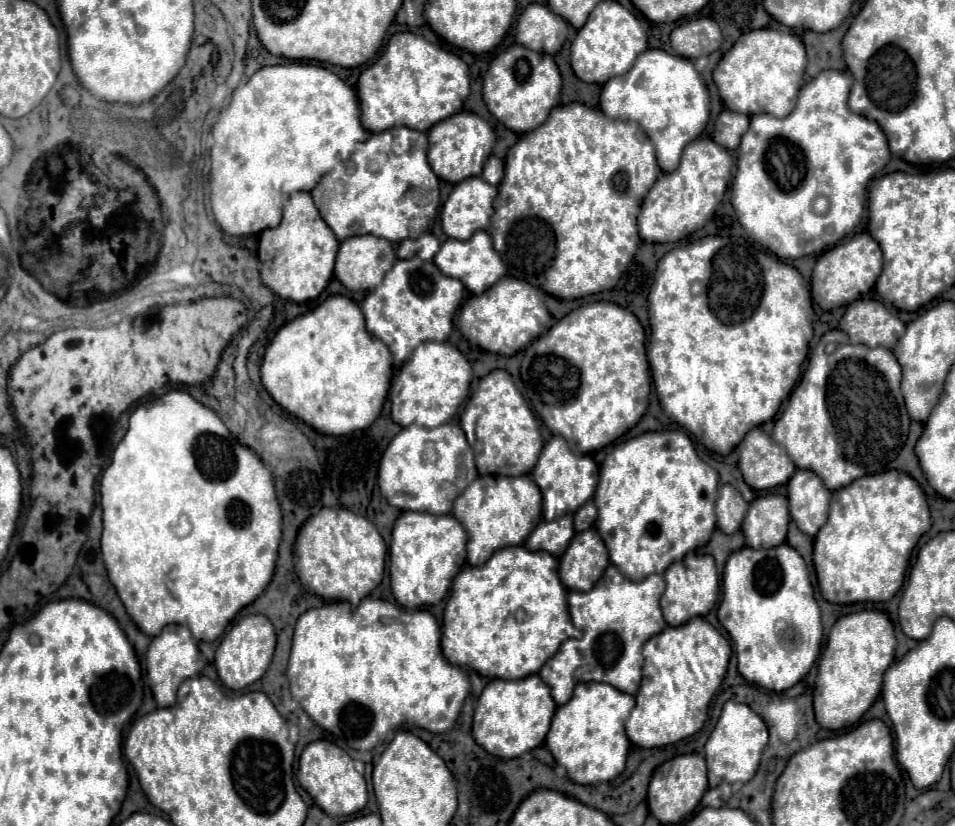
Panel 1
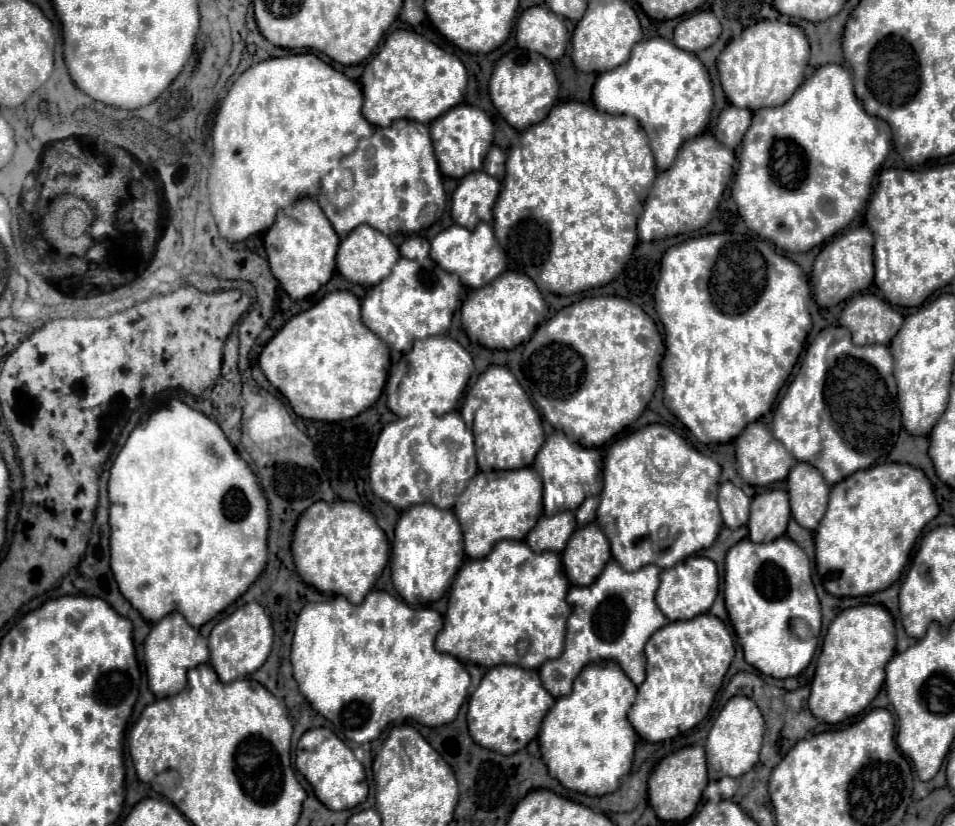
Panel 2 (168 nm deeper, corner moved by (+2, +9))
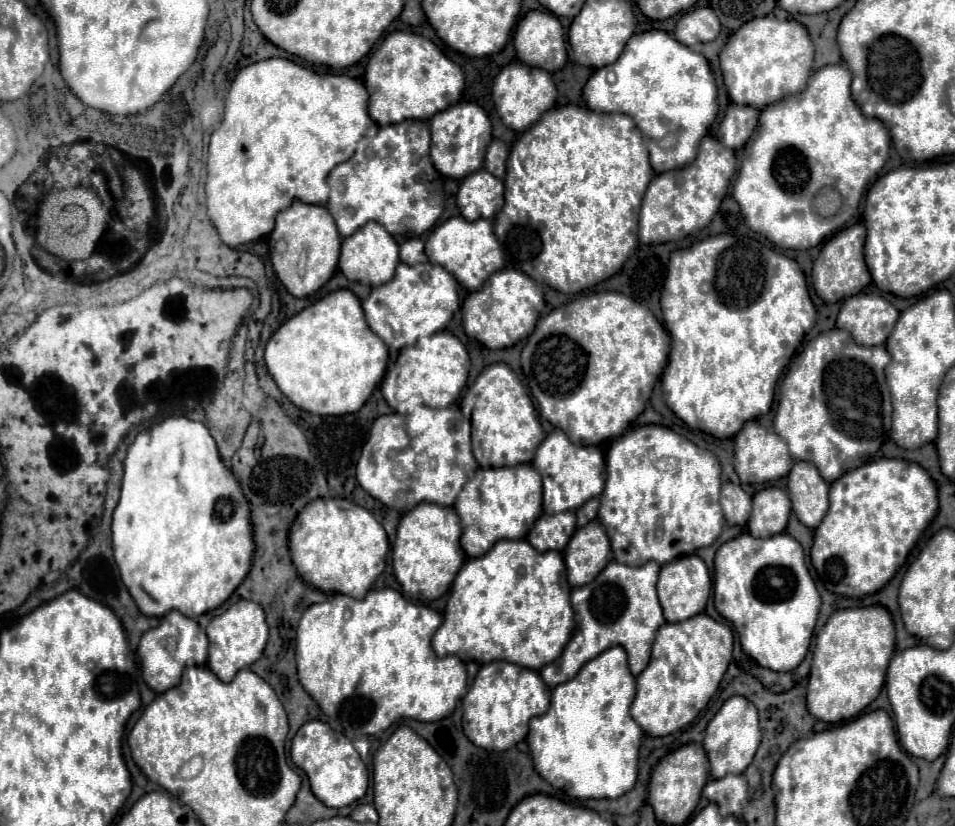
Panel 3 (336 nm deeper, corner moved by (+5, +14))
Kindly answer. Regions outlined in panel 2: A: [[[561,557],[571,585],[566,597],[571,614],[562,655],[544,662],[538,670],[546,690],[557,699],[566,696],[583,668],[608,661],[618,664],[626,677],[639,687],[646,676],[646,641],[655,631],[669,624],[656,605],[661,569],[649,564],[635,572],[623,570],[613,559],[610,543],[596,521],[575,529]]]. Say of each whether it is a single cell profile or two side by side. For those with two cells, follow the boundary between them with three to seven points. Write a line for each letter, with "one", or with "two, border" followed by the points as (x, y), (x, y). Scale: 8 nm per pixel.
A: two, border (612, 559), (605, 564), (592, 582), (587, 585), (571, 585)

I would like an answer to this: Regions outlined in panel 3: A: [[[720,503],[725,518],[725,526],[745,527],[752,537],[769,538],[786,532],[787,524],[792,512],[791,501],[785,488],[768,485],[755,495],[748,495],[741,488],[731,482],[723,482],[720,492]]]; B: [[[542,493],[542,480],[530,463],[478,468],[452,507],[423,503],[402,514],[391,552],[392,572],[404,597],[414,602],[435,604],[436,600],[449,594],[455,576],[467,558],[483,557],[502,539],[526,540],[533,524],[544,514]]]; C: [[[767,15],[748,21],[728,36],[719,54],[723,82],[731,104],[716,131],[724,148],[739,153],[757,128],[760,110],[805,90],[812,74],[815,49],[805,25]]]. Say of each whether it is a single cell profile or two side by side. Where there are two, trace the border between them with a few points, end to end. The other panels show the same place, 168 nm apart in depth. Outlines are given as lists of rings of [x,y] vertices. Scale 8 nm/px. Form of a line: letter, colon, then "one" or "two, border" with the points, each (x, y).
A: two, border (752, 496), (751, 511), (745, 526)
B: two, border (452, 505), (461, 526), (459, 543), (467, 557)
C: two, border (731, 103), (749, 105), (760, 109)

